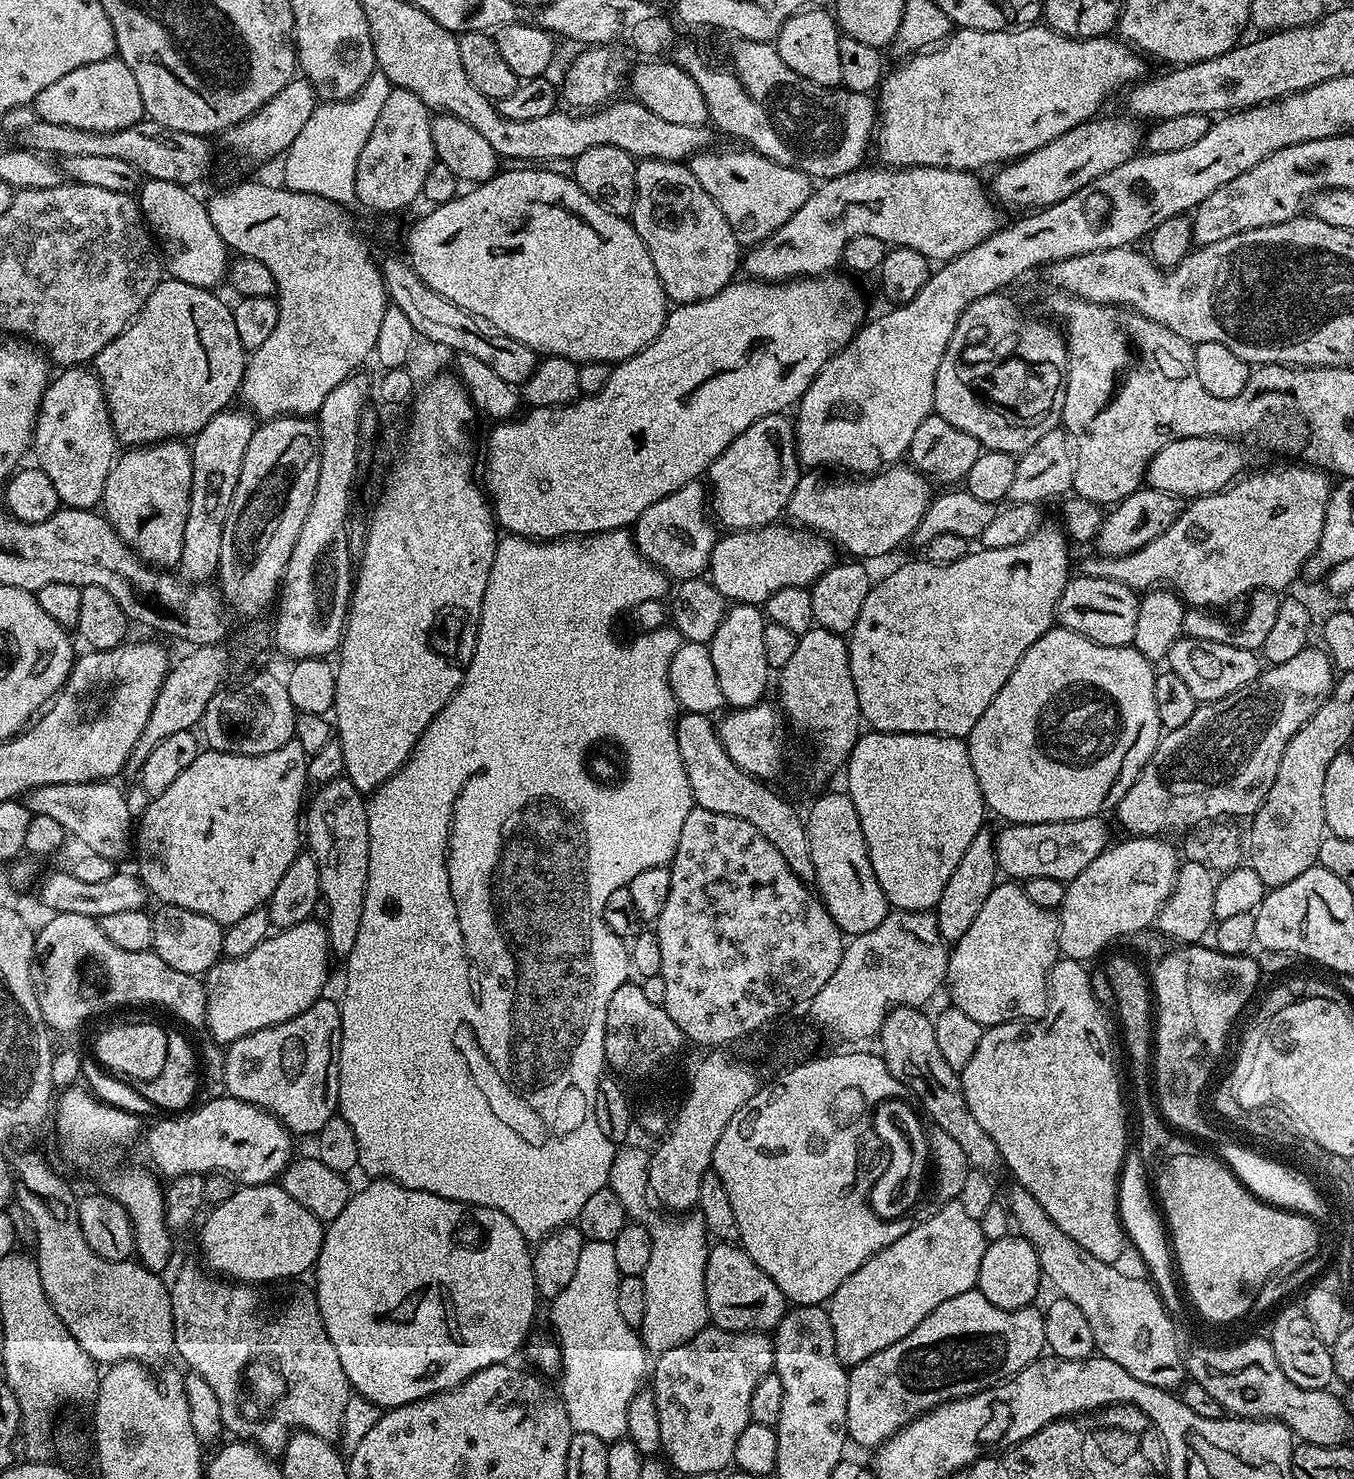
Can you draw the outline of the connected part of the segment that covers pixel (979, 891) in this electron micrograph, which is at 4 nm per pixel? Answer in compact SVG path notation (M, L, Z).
M982 830L974 834L974 842L966 846L966 854L962 854L962 862L954 866L954 874L950 874L950 882L942 889L942 898L938 898L934 915L938 922L938 930L945 942L955 942L970 930L978 910L986 903L986 898L996 889L998 883L998 865L996 863L996 836Z

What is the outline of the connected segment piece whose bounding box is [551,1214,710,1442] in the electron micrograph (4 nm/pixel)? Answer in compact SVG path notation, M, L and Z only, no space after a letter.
M684 1214L679 1218L669 1218L664 1216L652 1216L647 1217L646 1223L648 1225L648 1233L652 1239L652 1249L650 1250L650 1266L646 1266L646 1270L643 1274L643 1280L645 1284L646 1292L646 1310L642 1317L641 1324L638 1327L638 1331L635 1327L627 1324L626 1320L622 1318L621 1311L618 1310L618 1288L621 1279L620 1271L618 1270L618 1262L614 1259L614 1246L612 1242L594 1242L589 1240L582 1246L582 1254L578 1258L578 1266L574 1270L574 1278L570 1278L569 1284L566 1286L566 1290L562 1290L562 1294L558 1294L551 1301L552 1304L552 1328L554 1333L554 1339L557 1344L560 1345L560 1366L561 1369L558 1373L558 1395L561 1400L564 1401L566 1406L566 1414L570 1418L570 1426L573 1432L581 1432L582 1434L594 1434L597 1438L609 1442L615 1442L617 1440L625 1439L628 1435L628 1427L626 1426L626 1414L628 1413L628 1407L630 1406L630 1400L634 1398L634 1394L641 1391L643 1382L645 1383L646 1377L650 1372L650 1356L648 1360L648 1352L644 1349L646 1347L652 1351L652 1354L659 1354L666 1350L674 1350L674 1346L682 1346L684 1342L690 1342L690 1338L694 1338L703 1330L703 1328L709 1327L710 1317L708 1315L708 1303L706 1302L706 1282L704 1281L704 1271L706 1270L706 1258L708 1257L708 1250L710 1247L710 1237L708 1235L708 1229L704 1226L704 1220L699 1214Z

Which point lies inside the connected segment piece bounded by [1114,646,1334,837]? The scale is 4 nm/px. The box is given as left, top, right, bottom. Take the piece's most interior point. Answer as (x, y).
(1222, 763)

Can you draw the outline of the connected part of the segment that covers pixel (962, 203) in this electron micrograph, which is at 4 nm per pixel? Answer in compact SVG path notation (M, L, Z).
M861 166L854 172L847 172L833 180L823 181L811 194L810 198L806 198L806 202L802 202L802 206L798 206L798 210L792 217L784 223L774 234L770 234L760 244L749 247L746 255L742 260L742 268L751 279L763 280L765 282L787 282L789 280L799 280L805 276L822 276L833 271L835 264L839 265L842 261L842 250L846 246L846 242L850 242L850 238L858 238L858 234L874 234L874 238L882 238L882 242L889 246L898 248L909 248L910 250L918 250L918 254L922 254L930 262L943 262L952 260L958 254L966 254L966 250L974 250L974 246L978 246L978 242L982 242L986 238L990 238L990 234L994 234L1002 226L1001 209L994 203L989 189L980 185L979 175L976 172L963 172L962 170L954 170L953 168L890 168L887 166L875 166L876 168L868 168L869 166Z

